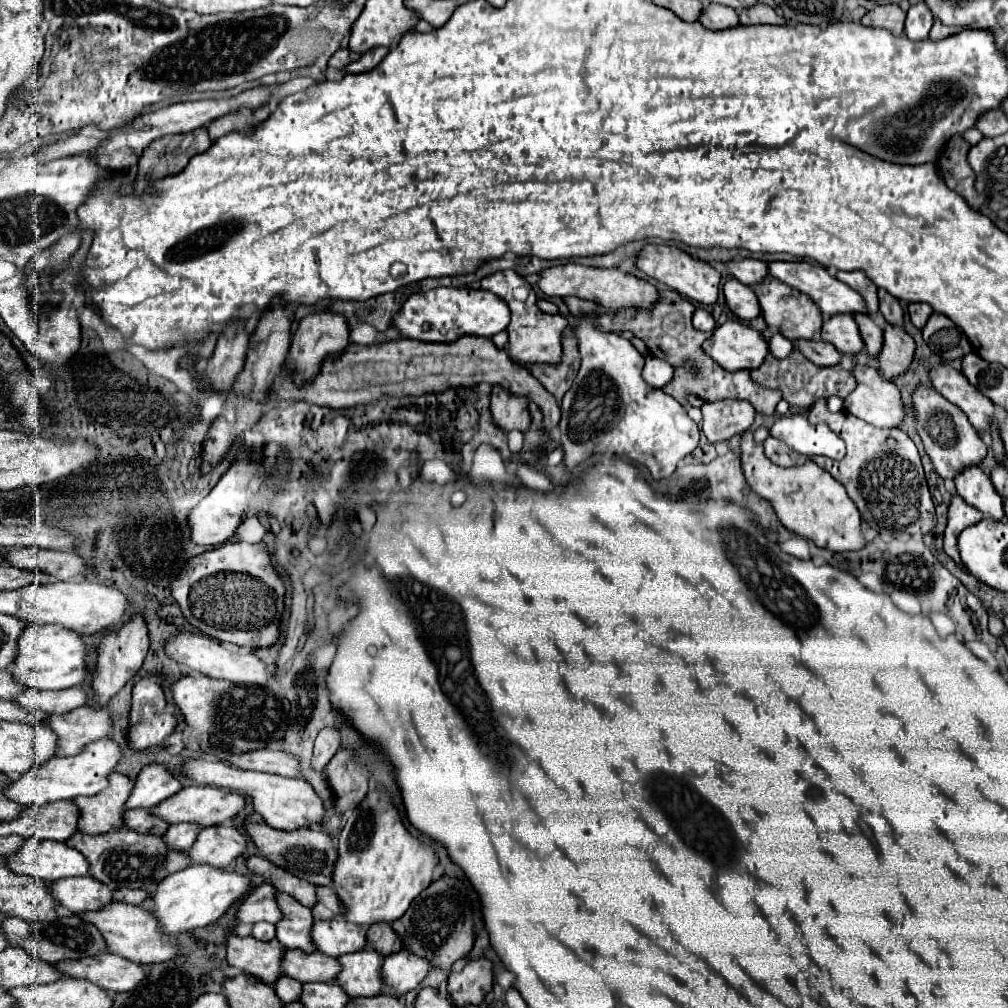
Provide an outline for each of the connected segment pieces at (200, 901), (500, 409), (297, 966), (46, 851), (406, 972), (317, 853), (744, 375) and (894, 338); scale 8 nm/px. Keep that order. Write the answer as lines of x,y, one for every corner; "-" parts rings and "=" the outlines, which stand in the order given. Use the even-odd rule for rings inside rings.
188,865
186,869
164,877
156,889
150,893
152,907
150,913
156,917
158,927
166,935
180,935
194,931
196,927
206,927
220,919
226,909
242,899
252,889
252,881
246,875
226,871
226,869
212,869
206,865
=
494,385
490,395
490,411
494,415
496,425
504,431
526,431
530,427
530,413
528,413
528,397
520,397
510,393
508,389
=
284,949
280,961
282,975
288,975
300,983
308,981
334,981
340,965
334,957
324,953
300,953
300,949
=
26,839
24,845
6,857
6,867
18,875
36,877
38,881
56,881
88,873
88,861
82,853
60,841
=
394,953
392,957
386,957
380,975
384,981
384,987
394,989
396,997
402,997
404,993
418,987
418,983
426,977
426,973
432,969
426,961
420,961
420,957
412,957
412,953
=
250,813
244,819
244,829
254,841
258,855
266,857
276,867
294,873
296,877
312,883
312,885
332,885
332,865
336,861
336,847
334,841
320,829
304,827
294,831
280,831
264,825
264,819
256,819
256,813
=
666,291
666,299
658,301
654,305
654,309
620,309
616,313
608,313
608,309
596,305
594,301
584,301
578,297
564,297
564,303
568,305
572,315
596,315
596,327
602,331
612,331
612,333
622,333
622,331
632,331
638,339
642,339
646,343
646,347
650,349
650,353
658,359
668,361
674,367
674,379
664,387
664,391
668,395
672,395
674,399
678,399
686,409
690,407
686,403
686,393
692,393
696,397
700,397
702,401
722,401
722,399
746,399
754,405
754,409
762,415
772,415
778,401
782,399
782,393
778,389
768,389
762,387
758,383
754,383
750,379
750,371
748,369
740,369
740,371
726,371
720,365
716,365
716,361
712,361
712,357
708,357
702,351
702,343
704,339
708,339
712,333
704,333
704,331
696,331
692,327
692,313
694,313
694,305
684,299
682,295
678,295
676,291
-
670,315
670,325
662,325
664,317
=
886,323
886,325
884,325
884,349
882,349
882,353
878,355
878,363
880,363
882,375
888,377
888,379
904,375
904,373
908,371
912,359
914,359
914,349
916,349
914,339
912,339
902,327
896,329
896,325
888,325
888,323

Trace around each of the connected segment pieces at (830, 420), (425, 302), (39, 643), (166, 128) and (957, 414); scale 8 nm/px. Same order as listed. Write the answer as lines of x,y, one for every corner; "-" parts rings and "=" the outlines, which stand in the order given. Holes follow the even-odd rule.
818,399
816,405
812,405
810,421
812,423
826,421
830,429
840,439
844,439
846,443
844,459
834,461
828,457
816,457
816,463
846,487
846,493
856,503
862,521
866,521
876,531
890,531
892,535
900,533
926,535
936,527
936,511
932,495
926,485
920,453
914,441
902,429
892,429
884,433
884,429
868,425
866,421
860,421
848,411
830,413
826,399
-
884,437
894,437
898,441
894,453
884,453
=
436,287
430,291
414,293
406,299
406,307
402,305
400,313
394,317
394,327
402,331
402,337
432,343
456,341
458,337
464,335
492,337
504,331
508,323
510,323
510,309
498,295
482,289
456,289
456,287
=
28,625
18,637
18,651
8,667
16,683
32,689
68,689
86,677
88,651
86,643
78,633
70,629
60,629
60,625
=
256,87
250,91
240,93
238,97
230,97
230,99
204,99
204,101
182,101
152,113
142,113
134,119
130,119
126,125
112,129
104,141
100,141
100,145
90,153
92,157
96,157
96,165
108,167
108,169
118,169
118,167
136,167
142,151
154,141
160,139
164,135
178,135
178,133
190,133
198,127
206,127
208,123
212,123
216,117
222,117
226,113
232,113
236,109
248,107
248,109
258,109
262,105
266,105
270,101
270,91
274,87
=
920,385
914,391
914,411
916,411
916,429
922,437
924,449
930,455
936,473
942,479
954,479
960,471
964,471
970,465
980,465
986,457
986,445
982,443
978,431
970,425
962,409
958,409
954,403
944,399
936,389
928,389

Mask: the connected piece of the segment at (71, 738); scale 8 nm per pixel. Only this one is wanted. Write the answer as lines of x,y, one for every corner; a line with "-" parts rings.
80,707
62,715
50,715
44,725
58,737
56,757
68,757
80,753
92,741
104,739
112,731
112,717
106,709

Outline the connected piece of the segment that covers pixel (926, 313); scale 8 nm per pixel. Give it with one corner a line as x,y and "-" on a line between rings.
910,303
908,313
910,313
910,319
912,319
914,327
922,329
926,325
928,317
932,315
932,307
928,303

